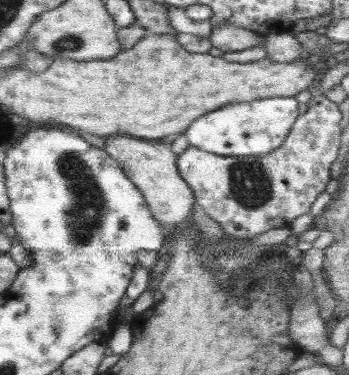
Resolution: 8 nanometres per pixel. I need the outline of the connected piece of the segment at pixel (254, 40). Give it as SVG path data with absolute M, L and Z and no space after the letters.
M223 24L223 26L212 28L209 38L212 46L220 48L225 53L266 44L266 37L262 37L253 30L233 26L233 24Z

